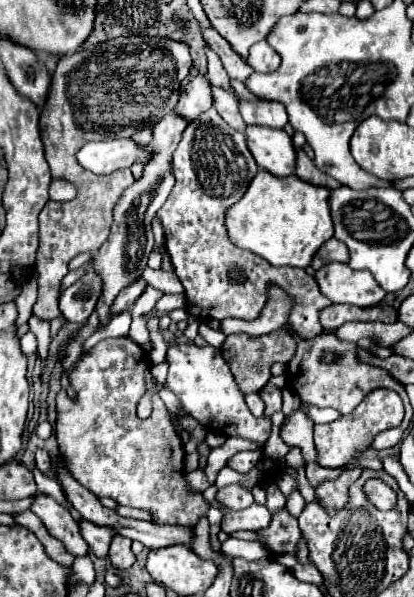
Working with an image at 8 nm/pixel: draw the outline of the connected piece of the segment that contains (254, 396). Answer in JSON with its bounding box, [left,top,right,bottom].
[246,393,264,417]

